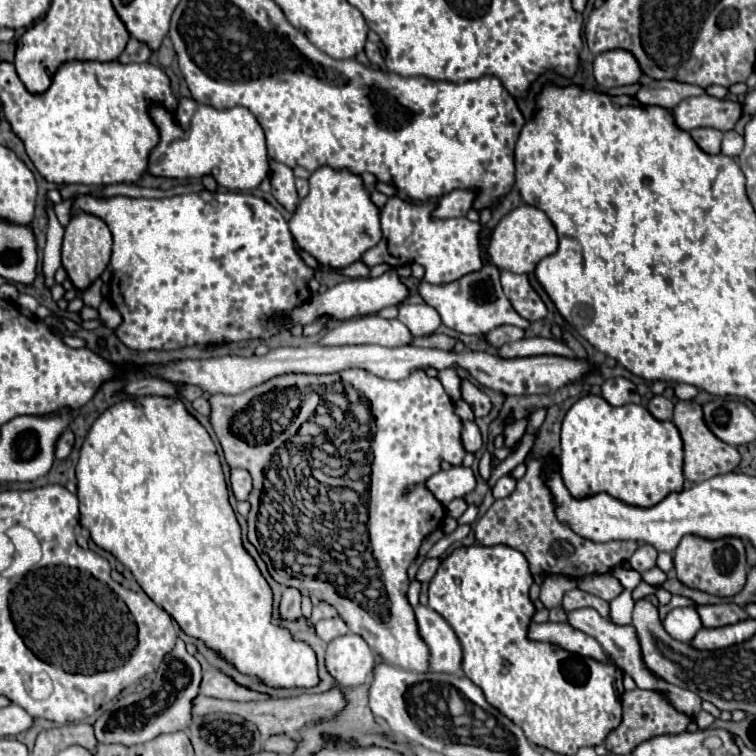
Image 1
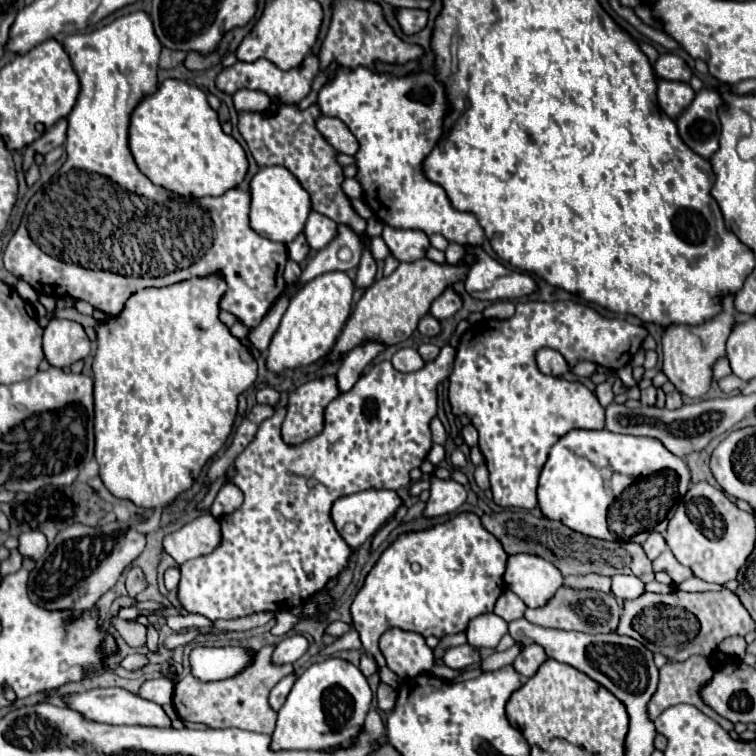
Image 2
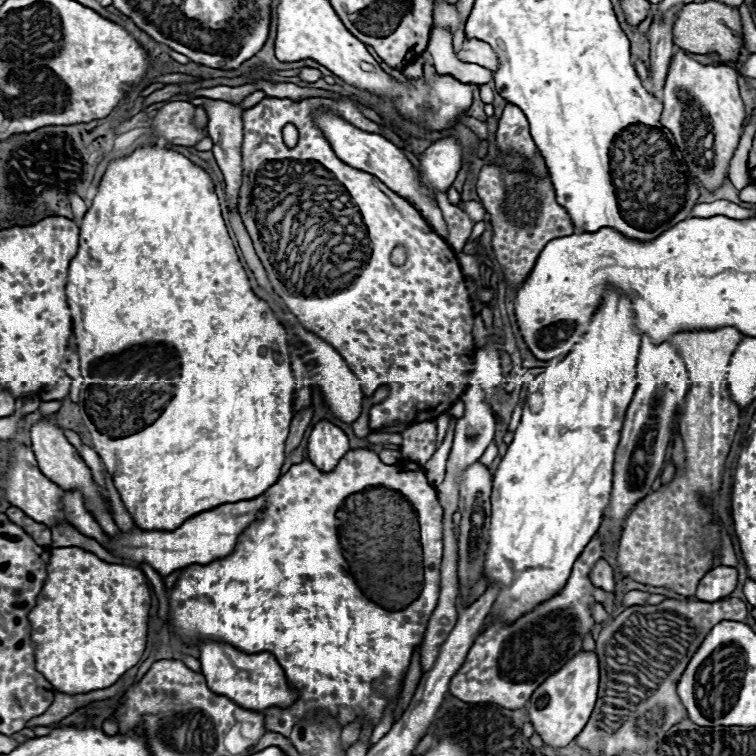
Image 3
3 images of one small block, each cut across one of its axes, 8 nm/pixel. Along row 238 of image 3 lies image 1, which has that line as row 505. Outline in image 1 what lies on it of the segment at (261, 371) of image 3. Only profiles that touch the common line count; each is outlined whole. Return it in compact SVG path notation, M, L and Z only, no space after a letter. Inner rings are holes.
M144 396L144 398L128 398L128 400L122 400L114 406L110 406L92 424L92 428L90 428L90 432L82 444L82 450L80 450L79 460L76 464L76 478L78 481L77 496L80 524L84 528L88 528L88 532L90 532L90 536L98 548L110 552L118 562L122 562L132 572L132 576L136 578L140 588L148 594L148 598L152 598L152 602L156 602L160 608L164 608L178 622L178 626L184 634L202 640L206 644L206 648L214 650L216 656L228 660L238 672L248 674L248 676L256 676L258 680L262 680L270 688L314 688L320 682L316 652L306 642L294 640L294 636L290 634L288 628L272 624L272 610L274 610L272 588L268 586L268 582L262 576L260 568L256 566L254 558L242 546L242 530L240 530L236 514L230 506L230 500L228 500L226 480L222 474L220 460L216 456L216 446L214 446L212 438L208 436L208 432L204 430L204 426L194 416L188 414L182 400L164 398L164 396Z

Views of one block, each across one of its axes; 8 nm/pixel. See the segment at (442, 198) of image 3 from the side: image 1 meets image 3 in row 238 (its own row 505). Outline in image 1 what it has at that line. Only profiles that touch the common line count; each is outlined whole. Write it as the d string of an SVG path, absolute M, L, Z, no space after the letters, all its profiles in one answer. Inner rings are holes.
M456 498L456 500L452 500L448 506L446 506L446 510L448 510L448 516L452 516L452 518L460 518L462 514L464 514L464 510L468 508L468 504L462 500L462 498Z

